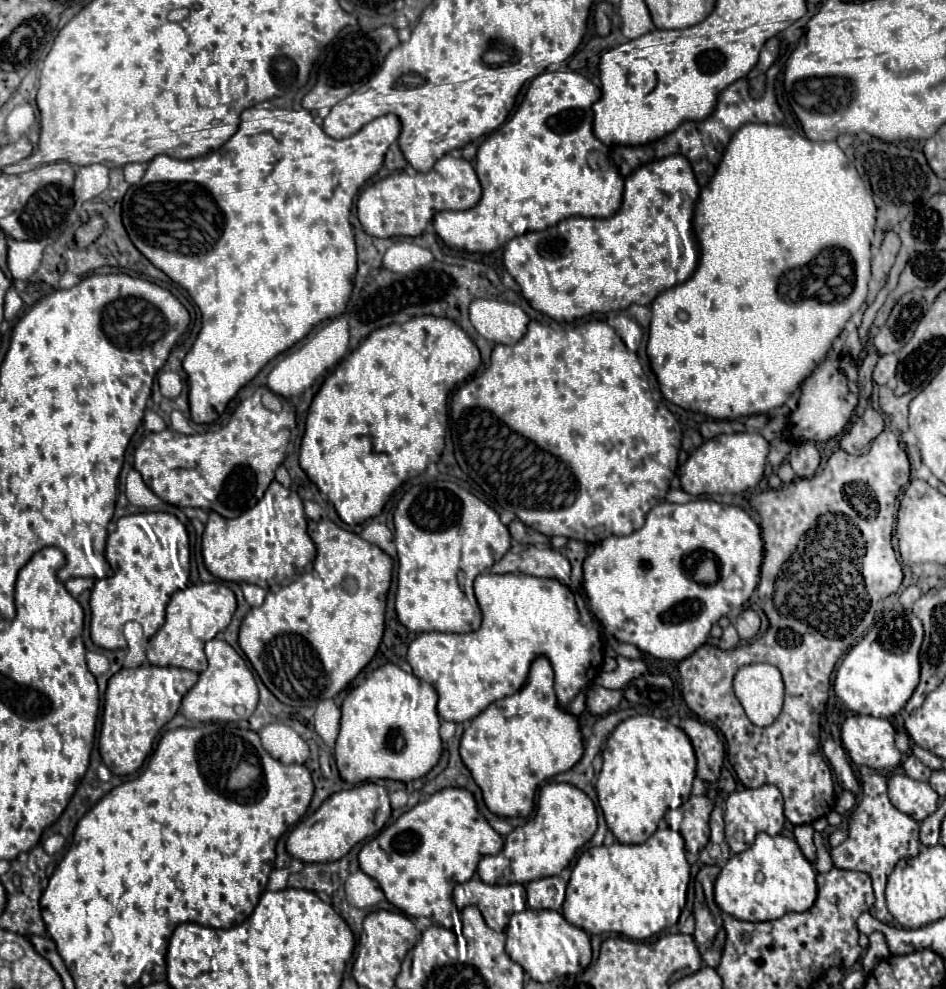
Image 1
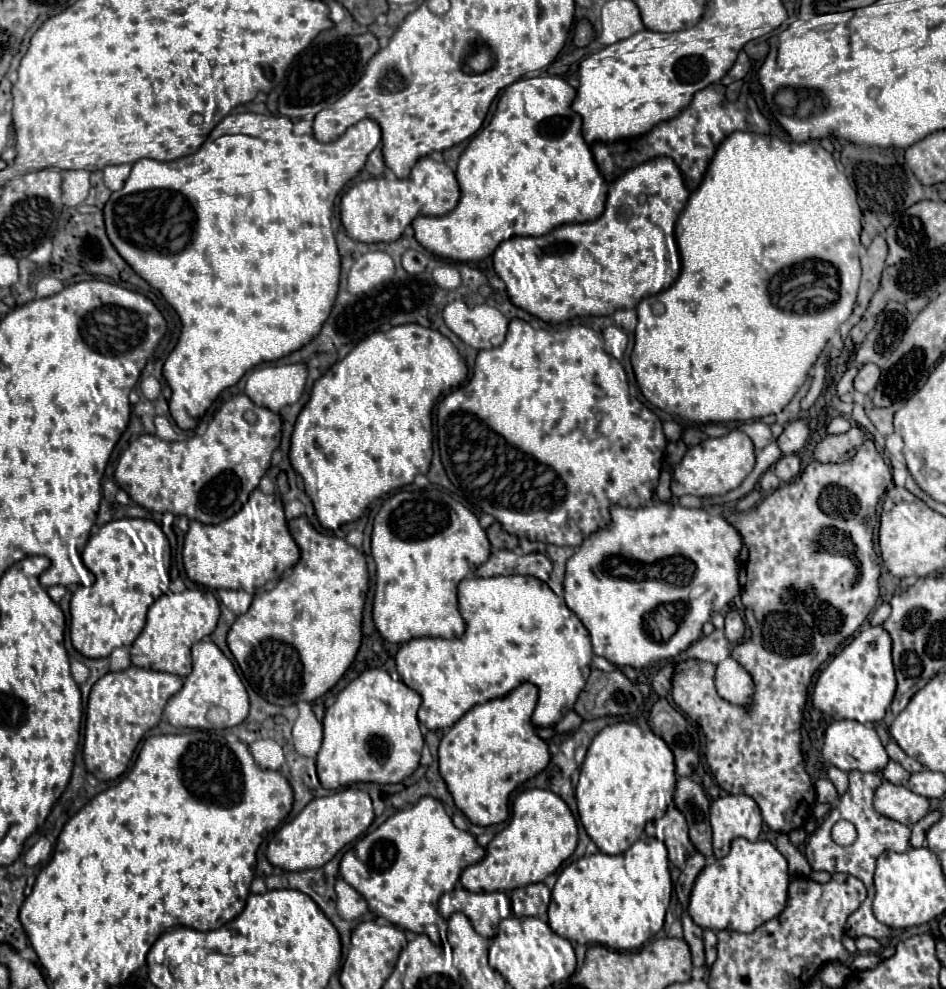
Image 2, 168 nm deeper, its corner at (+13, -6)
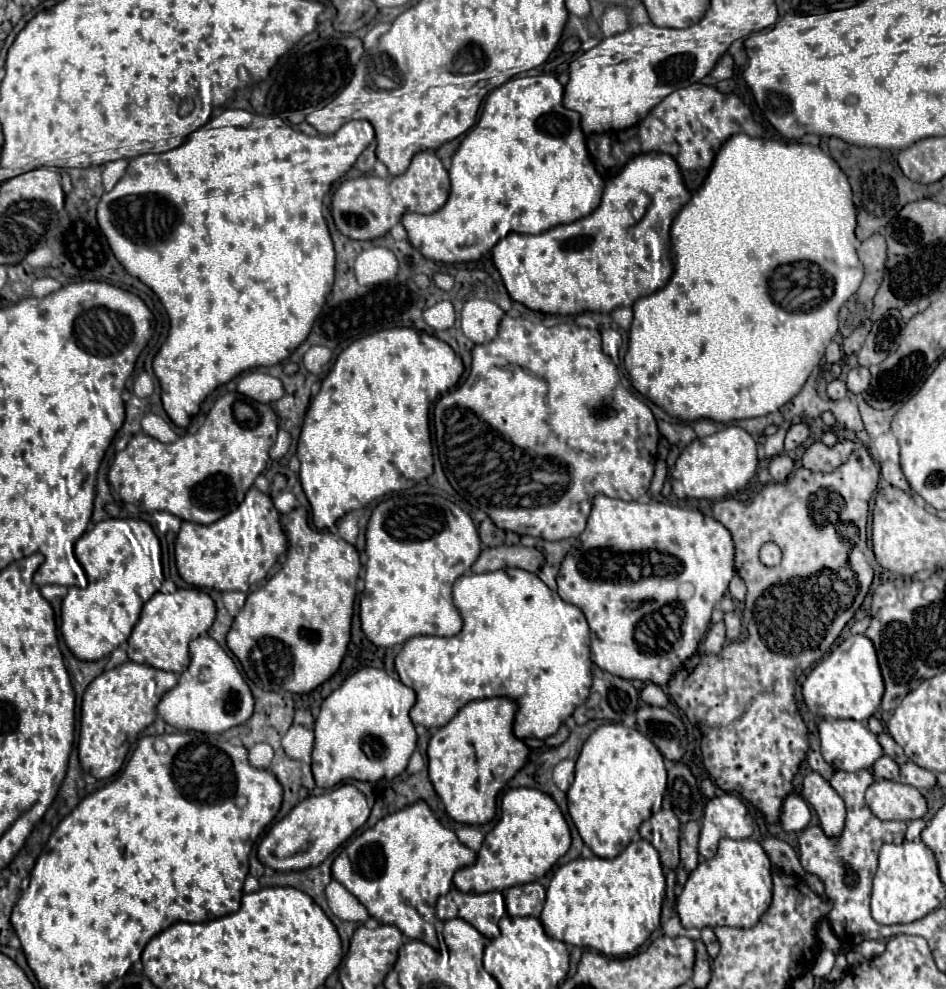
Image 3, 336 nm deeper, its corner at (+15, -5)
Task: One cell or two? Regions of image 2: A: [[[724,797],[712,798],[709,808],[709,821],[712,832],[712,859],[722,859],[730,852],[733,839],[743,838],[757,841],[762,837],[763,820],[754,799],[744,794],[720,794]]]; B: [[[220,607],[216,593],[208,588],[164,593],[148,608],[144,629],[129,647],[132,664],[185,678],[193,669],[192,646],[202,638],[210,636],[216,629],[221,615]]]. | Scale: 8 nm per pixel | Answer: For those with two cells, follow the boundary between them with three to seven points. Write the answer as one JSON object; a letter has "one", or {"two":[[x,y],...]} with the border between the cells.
{"A":"one","B":"one"}

